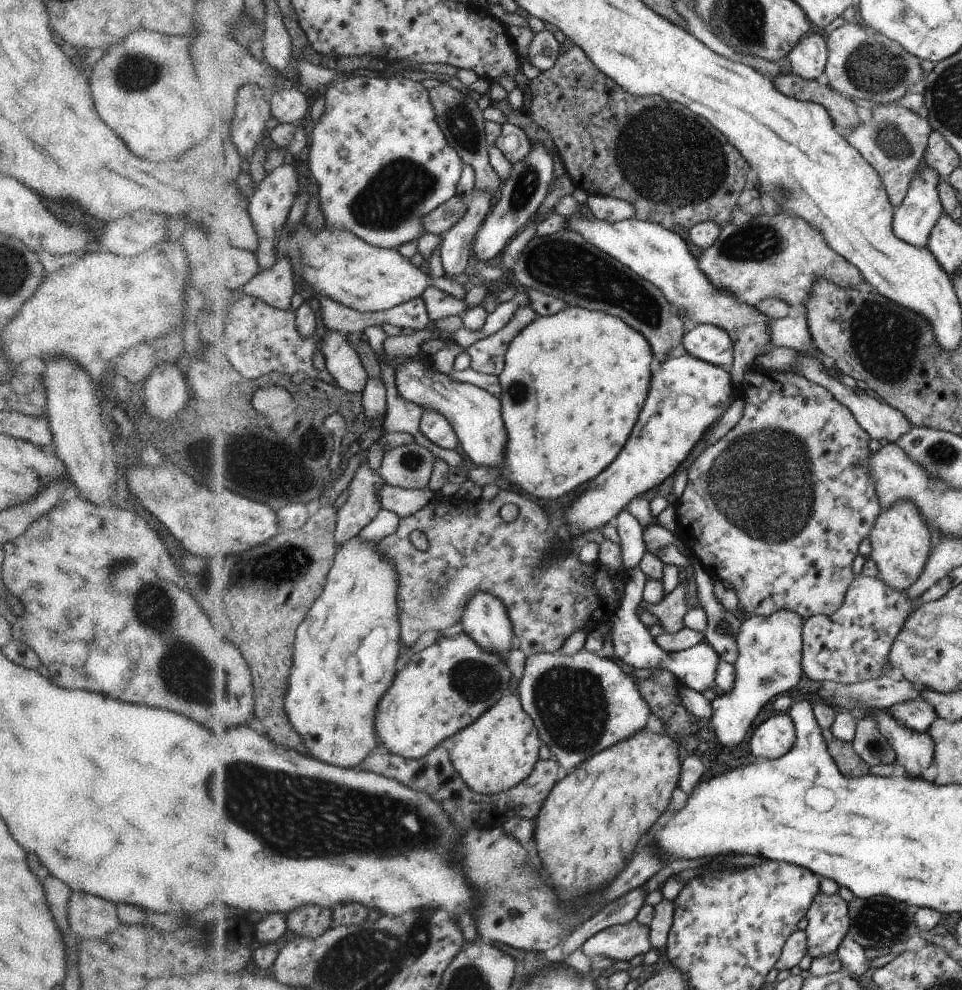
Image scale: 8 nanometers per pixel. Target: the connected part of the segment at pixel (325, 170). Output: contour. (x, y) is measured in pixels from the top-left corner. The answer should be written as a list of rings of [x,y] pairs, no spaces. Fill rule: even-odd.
[[[396,75],[391,78],[376,78],[376,76],[358,76],[344,79],[340,83],[334,84],[327,92],[327,110],[322,116],[320,123],[316,124],[312,147],[309,158],[310,170],[319,185],[319,199],[321,208],[318,211],[323,217],[323,222],[330,231],[350,230],[359,238],[367,241],[373,246],[386,249],[399,249],[404,244],[410,244],[414,240],[420,240],[419,251],[427,257],[427,264],[422,267],[429,274],[429,258],[435,252],[438,245],[443,246],[444,236],[436,234],[427,234],[423,219],[426,219],[434,210],[448,203],[452,198],[458,196],[458,184],[462,178],[462,162],[460,152],[453,146],[446,134],[446,130],[441,126],[440,119],[437,118],[436,107],[433,106],[433,100],[430,90],[416,80],[410,80],[406,76]]]

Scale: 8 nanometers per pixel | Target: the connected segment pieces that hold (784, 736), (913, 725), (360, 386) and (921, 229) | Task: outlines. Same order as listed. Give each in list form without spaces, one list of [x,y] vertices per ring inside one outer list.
[[[781,706],[776,716],[768,718],[752,732],[752,754],[756,758],[778,758],[789,752],[795,744],[794,726],[793,720]]]
[[[922,698],[892,706],[888,711],[902,725],[920,733],[927,732],[938,718],[936,710]]]
[[[326,332],[322,348],[325,351],[328,370],[350,393],[364,393],[370,382],[368,370],[362,364],[362,358],[348,342],[348,336],[342,332]]]
[[[926,164],[920,173],[917,170],[915,171],[904,201],[900,204],[900,207],[895,209],[893,214],[892,230],[894,230],[898,239],[916,247],[928,246],[934,226],[940,221],[941,214],[944,213],[944,206],[941,203],[938,190],[942,179],[944,178],[938,175],[937,171],[931,170]]]

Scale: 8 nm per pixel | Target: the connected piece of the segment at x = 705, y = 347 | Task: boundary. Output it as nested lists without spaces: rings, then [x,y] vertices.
[[[709,323],[689,326],[682,346],[688,355],[728,370],[733,364],[734,346],[728,332]]]

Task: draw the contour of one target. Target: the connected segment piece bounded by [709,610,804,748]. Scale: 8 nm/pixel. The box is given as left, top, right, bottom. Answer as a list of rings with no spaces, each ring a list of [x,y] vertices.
[[[786,610],[772,615],[745,615],[741,618],[734,638],[737,658],[733,663],[736,677],[732,679],[732,690],[728,693],[720,692],[711,702],[710,727],[722,745],[728,748],[738,746],[746,738],[762,708],[772,698],[792,690],[800,682],[803,674],[803,620],[799,615]]]

